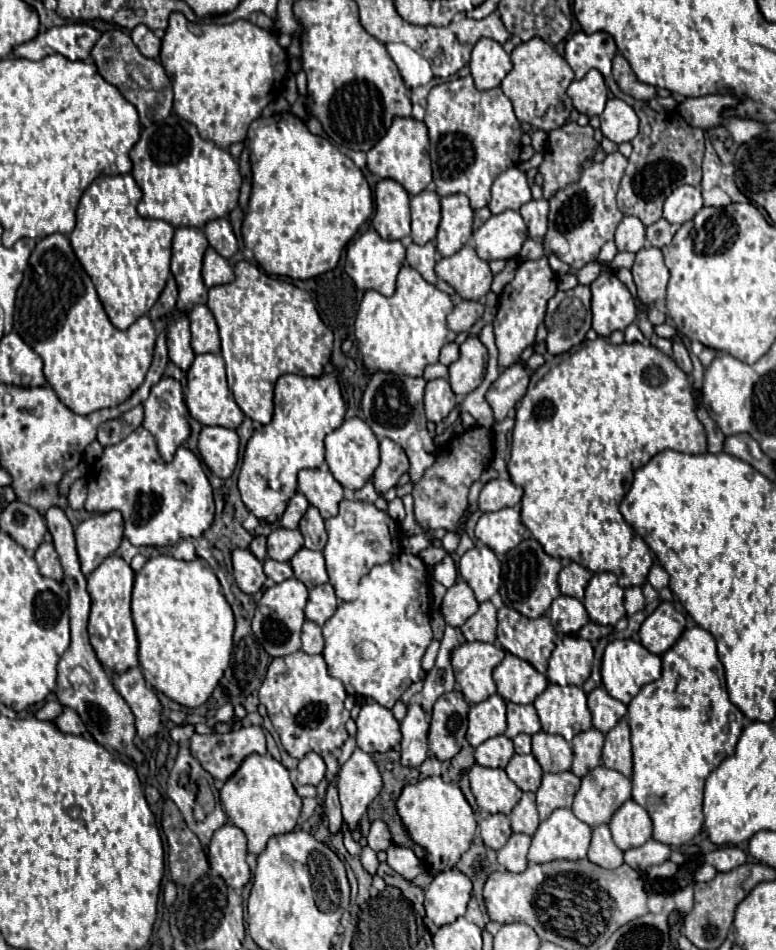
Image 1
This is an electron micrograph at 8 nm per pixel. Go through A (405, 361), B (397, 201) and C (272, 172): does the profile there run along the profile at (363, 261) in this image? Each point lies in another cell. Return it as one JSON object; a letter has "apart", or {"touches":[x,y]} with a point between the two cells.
{"A":{"touches":[395,285]},"B":{"touches":[384,238]},"C":{"touches":[349,242]}}

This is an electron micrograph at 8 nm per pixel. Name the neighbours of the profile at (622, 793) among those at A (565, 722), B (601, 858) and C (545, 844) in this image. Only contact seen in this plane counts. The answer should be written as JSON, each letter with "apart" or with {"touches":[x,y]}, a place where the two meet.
{"A":"apart","B":{"touches":[599,824]},"C":{"touches":[580,818]}}

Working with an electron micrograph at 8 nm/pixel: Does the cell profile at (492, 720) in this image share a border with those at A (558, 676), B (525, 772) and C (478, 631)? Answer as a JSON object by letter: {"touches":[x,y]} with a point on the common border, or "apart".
{"A":"apart","B":"apart","C":"apart"}

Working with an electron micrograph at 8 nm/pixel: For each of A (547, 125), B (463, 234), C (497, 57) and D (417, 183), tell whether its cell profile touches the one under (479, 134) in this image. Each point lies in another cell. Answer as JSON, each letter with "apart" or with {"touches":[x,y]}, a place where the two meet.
{"A":{"touches":[512,106]},"B":{"touches":[464,194]},"C":{"touches":[481,90]},"D":{"touches":[428,152]}}

